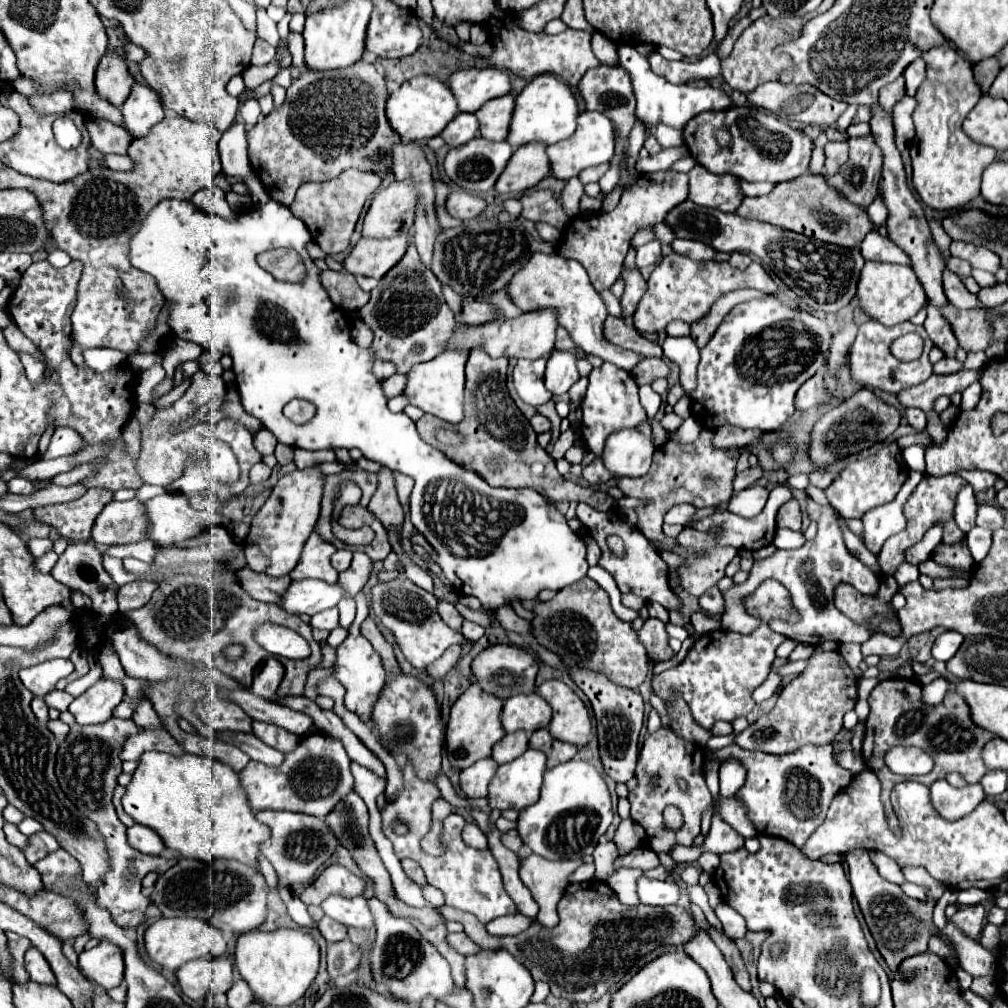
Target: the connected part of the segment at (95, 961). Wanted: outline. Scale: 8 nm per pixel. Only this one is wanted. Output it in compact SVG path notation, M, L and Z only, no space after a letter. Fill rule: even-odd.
M102 940L92 950L84 950L78 956L78 966L90 982L102 986L104 990L112 990L124 980L122 950L106 940Z

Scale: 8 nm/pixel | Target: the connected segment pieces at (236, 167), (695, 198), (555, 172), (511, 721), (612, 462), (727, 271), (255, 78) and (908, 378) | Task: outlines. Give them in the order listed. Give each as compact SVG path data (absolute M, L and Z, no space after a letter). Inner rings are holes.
M236 120L222 134L220 158L222 158L222 172L226 176L242 176L246 186L250 188L252 200L256 204L270 200L270 196L266 194L262 182L258 182L258 178L254 176L254 172L250 168L248 154L246 154L246 130L244 130L244 124L240 120Z
M696 164L690 172L690 200L698 206L716 208L722 212L733 213L742 202L738 190L738 178L730 174L712 174L704 166Z
M584 110L578 116L576 132L566 140L560 140L560 142L548 146L546 152L548 152L550 164L552 164L552 176L556 176L560 180L570 180L570 178L578 176L582 170L590 168L590 166L606 164L614 156L614 128L612 128L612 122L604 114Z
M536 692L518 694L504 702L502 726L506 732L516 732L516 730L534 732L546 728L550 720L552 720L550 704Z
M626 428L610 434L602 454L604 466L620 476L644 476L652 466L654 444L638 428Z
M672 252L672 254L664 256L662 262L650 274L648 290L642 296L642 300L638 302L632 320L640 334L662 332L662 330L666 330L666 324L670 320L682 320L686 324L692 324L696 320L706 318L712 310L712 304L718 298L722 298L728 292L742 290L742 288L754 288L764 294L778 292L778 284L770 278L770 274L758 262L752 262L748 270L734 270L728 262L714 262L714 260L712 262L694 262L692 258Z
M276 52L274 60L272 60L272 62L268 62L266 66L250 66L250 68L242 74L242 78L244 78L246 86L254 90L254 88L258 88L262 82L272 80L272 78L278 74L278 70L280 70L282 54L284 54L284 52Z
M868 320L860 326L856 342L850 348L850 374L862 386L868 386L872 390L884 390L884 392L898 394L906 388L912 388L912 386L918 386L918 384L926 382L926 378L932 376L932 362L928 360L928 354L930 354L932 346L934 346L934 342L928 338L924 326L914 326L912 322L902 322L902 324L896 324L896 326L888 328L888 326L882 326L878 320ZM908 332L916 332L924 338L922 356L918 360L910 362L910 364L902 362L902 360L898 360L890 354L892 340L896 340L898 336L908 334Z

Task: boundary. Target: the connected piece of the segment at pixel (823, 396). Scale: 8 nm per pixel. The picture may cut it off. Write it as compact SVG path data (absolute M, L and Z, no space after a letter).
M820 372L814 374L810 380L806 380L802 384L798 388L798 392L796 392L796 398L794 398L798 410L808 410L812 406L826 404L828 400L830 400L830 396L828 396L828 392L824 388L824 378L822 378Z

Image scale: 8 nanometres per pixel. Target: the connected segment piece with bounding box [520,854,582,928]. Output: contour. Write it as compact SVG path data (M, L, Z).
M530 854L520 862L520 880L540 906L536 920L542 926L554 928L558 924L556 904L568 886L568 874L574 872L580 864L580 860L548 862L538 854Z

